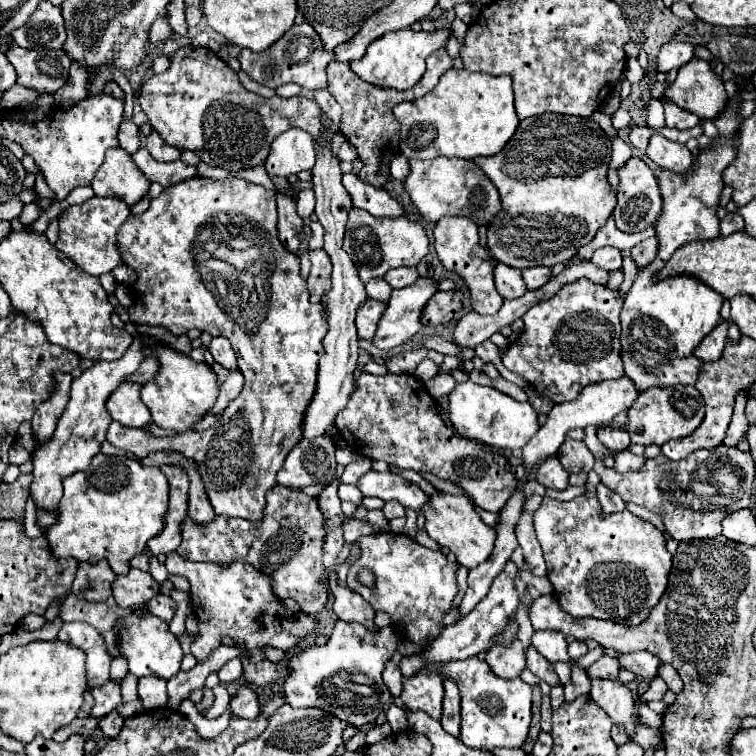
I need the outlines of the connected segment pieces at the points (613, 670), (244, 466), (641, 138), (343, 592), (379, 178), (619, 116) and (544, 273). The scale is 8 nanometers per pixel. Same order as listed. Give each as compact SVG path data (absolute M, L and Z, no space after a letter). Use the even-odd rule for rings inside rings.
M602 656L598 662L594 662L588 670L586 670L590 676L594 678L618 678L618 672L620 672L620 662L612 656Z
M194 176L194 178L188 178L184 182L178 182L174 186L168 186L162 190L162 194L158 198L154 198L150 202L150 208L140 214L140 216L130 216L122 228L120 228L120 254L124 256L124 264L128 264L136 274L138 274L138 282L136 282L136 292L138 292L138 300L144 304L144 308L140 304L132 306L130 308L130 320L134 324L150 324L150 326L164 326L168 328L172 334L186 334L190 328L198 328L198 330L204 330L212 336L226 336L230 342L232 342L232 348L236 352L236 358L238 358L238 368L240 372L244 374L244 394L240 394L232 406L228 406L224 412L222 412L222 418L212 424L208 430L192 430L192 432L186 432L186 434L174 434L174 436L164 436L164 438L156 438L156 436L150 436L146 434L144 430L140 428L128 428L128 426L122 426L120 422L112 422L110 428L108 428L108 434L106 434L106 440L120 448L120 450L126 450L128 454L136 456L136 458L144 458L148 456L148 452L178 452L182 454L184 458L192 460L198 464L198 472L200 472L200 478L204 482L204 490L208 494L208 500L214 508L216 514L224 514L224 516L230 516L230 518L246 518L246 520L262 520L264 516L264 508L266 508L266 492L270 488L276 486L276 474L278 470L282 468L288 452L294 448L294 444L298 444L298 440L302 440L302 426L304 426L304 416L306 416L306 410L308 406L312 404L312 398L316 394L316 382L318 382L318 362L320 362L320 356L324 354L324 348L322 348L322 338L326 336L326 324L322 320L322 306L320 304L312 304L308 300L308 288L306 288L306 280L300 278L300 258L296 254L290 254L286 252L286 248L280 244L278 240L278 232L276 232L276 192L274 190L266 190L264 186L258 186L258 184L252 184L248 180L238 180L238 178L230 178L230 180L212 180L212 178L202 178L202 176ZM218 214L238 214L238 216L248 216L244 220L256 224L262 232L264 232L264 242L260 244L260 260L254 260L252 262L252 256L248 254L248 250L234 250L232 244L230 244L230 234L226 230L226 226L218 220L210 220L210 218L216 218ZM232 252L240 256L238 264L240 266L232 266L230 260L232 260Z
M634 126L630 130L630 142L642 152L648 148L648 138L650 136L652 136L652 128L648 128L648 126Z
M332 582L332 594L334 594L334 614L340 620L362 622L368 624L368 628L376 628L372 606L358 592Z
M446 50L434 52L426 60L426 72L416 86L408 90L394 90L394 88L382 88L360 80L352 72L352 68L344 62L328 64L328 92L342 106L342 118L340 118L342 134L356 148L358 158L364 162L364 168L358 172L360 180L376 188L384 188L384 184L390 180L390 162L400 154L400 124L394 118L392 108L400 102L412 102L424 96L426 92L430 92L438 84L438 78L450 68L452 68L452 60L446 54Z
M619 108L617 112L611 116L611 120L614 128L619 130L630 124L631 116L629 112L626 112L625 110Z
M542 266L526 268L526 270L522 270L522 278L524 278L528 290L542 288L550 280L550 268L542 268Z

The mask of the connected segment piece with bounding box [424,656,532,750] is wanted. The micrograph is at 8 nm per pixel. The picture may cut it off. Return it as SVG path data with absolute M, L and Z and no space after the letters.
M468 658L468 660L450 660L450 662L428 662L424 664L426 672L434 672L444 680L454 680L462 694L462 734L460 740L470 748L520 748L526 740L530 728L530 698L532 688L522 678L502 680L496 676L484 660Z

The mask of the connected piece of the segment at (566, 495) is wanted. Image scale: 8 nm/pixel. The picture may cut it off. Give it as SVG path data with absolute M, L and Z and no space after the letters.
M585 485L584 486L569 486L565 490L547 489L545 496L548 496L550 498L554 498L560 501L570 501L585 493L586 493Z

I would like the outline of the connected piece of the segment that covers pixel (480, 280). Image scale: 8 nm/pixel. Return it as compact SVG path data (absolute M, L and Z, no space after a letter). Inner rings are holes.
M444 216L442 220L436 222L434 238L436 238L436 244L434 244L436 254L438 254L440 262L444 264L444 268L458 272L464 278L464 282L468 284L470 294L472 294L472 308L478 314L496 314L502 308L504 300L494 288L492 270L494 270L496 262L478 244L478 226L466 216Z

